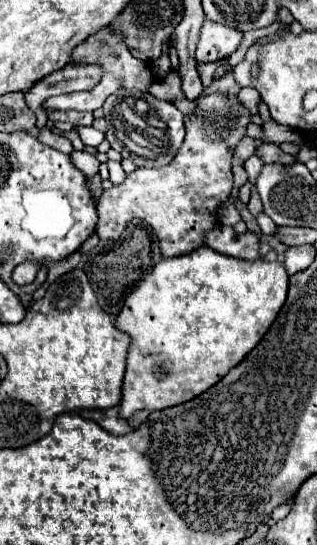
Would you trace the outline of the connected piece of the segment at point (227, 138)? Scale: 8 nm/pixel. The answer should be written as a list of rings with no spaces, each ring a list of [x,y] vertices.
[[[217,93],[199,99],[191,119],[185,119],[185,141],[169,165],[159,169],[139,167],[129,173],[121,185],[103,191],[97,201],[97,235],[117,241],[123,227],[137,217],[157,233],[163,257],[175,257],[201,247],[205,231],[217,225],[217,205],[227,201],[233,189],[231,155],[245,135],[249,117],[251,113],[237,97]]]

